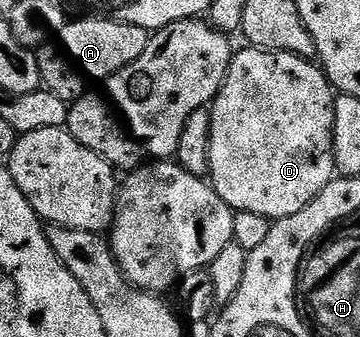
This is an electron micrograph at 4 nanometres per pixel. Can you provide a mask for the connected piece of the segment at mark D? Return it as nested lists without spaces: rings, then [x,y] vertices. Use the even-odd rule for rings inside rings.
[[[246,46],[235,51],[233,60],[230,61],[230,69],[224,78],[222,88],[214,100],[210,113],[212,114],[212,134],[210,135],[210,174],[209,183],[214,185],[216,194],[233,208],[235,212],[247,212],[248,214],[260,214],[273,222],[284,218],[288,214],[296,214],[308,206],[324,190],[327,182],[335,179],[334,167],[334,102],[335,89],[331,88],[330,81],[326,79],[325,72],[317,63],[311,62],[307,57],[288,54],[287,52],[268,52],[265,48]]]

